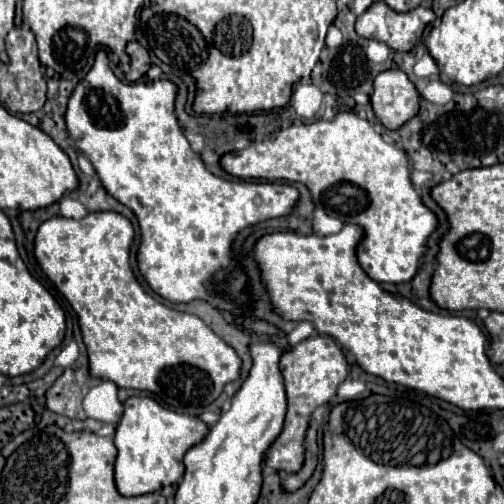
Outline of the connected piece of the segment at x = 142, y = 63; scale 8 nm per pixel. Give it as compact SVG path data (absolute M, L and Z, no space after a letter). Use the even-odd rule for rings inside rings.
M129 42L127 44L127 54L131 56L131 70L129 74L125 76L129 82L135 82L137 78L141 78L149 66L151 66L151 60L149 60L149 52L139 44L139 42Z

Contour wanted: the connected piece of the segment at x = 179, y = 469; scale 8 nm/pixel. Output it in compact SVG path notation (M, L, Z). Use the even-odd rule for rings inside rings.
M131 396L123 402L123 416L115 430L115 482L117 490L123 496L141 496L155 492L163 486L175 484L183 472L183 456L189 448L199 444L207 436L209 428L205 422L193 416L177 414L169 408L163 408L153 398Z

